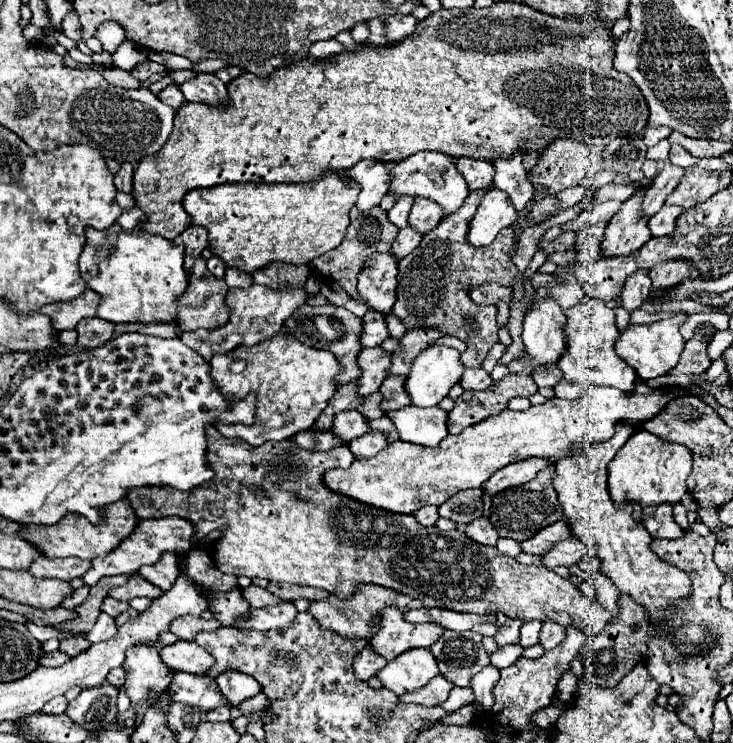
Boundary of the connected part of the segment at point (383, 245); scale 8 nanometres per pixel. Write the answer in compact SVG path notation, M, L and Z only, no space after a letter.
M380 205L374 207L374 209L370 209L370 211L360 211L358 207L354 207L354 209L350 211L350 227L348 227L348 233L346 233L346 237L342 239L342 243L340 243L336 249L332 249L332 251L328 251L328 253L316 257L314 261L310 261L310 267L312 267L312 271L316 271L318 275L326 277L328 281L340 283L340 285L356 299L356 297L358 297L358 291L356 291L358 273L362 271L364 261L366 261L368 255L372 255L372 253L384 253L384 251L388 251L390 245L392 245L392 241L396 239L398 231L400 231L400 229L394 227L394 225L388 221L388 213L386 213Z

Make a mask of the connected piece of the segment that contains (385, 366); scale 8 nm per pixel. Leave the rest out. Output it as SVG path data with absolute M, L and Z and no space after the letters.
M382 347L362 349L362 353L360 353L362 375L358 379L360 393L370 395L370 393L378 391L382 381L388 377L390 365L392 365L392 355L388 351L384 351Z

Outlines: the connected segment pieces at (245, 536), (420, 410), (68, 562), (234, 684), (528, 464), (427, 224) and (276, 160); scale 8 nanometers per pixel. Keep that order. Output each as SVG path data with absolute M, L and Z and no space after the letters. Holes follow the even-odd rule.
M208 427L208 463L216 473L216 481L212 481L212 485L202 485L192 493L156 487L134 489L128 497L138 519L178 515L192 521L196 525L192 543L198 543L210 531L222 530L222 539L216 541L214 549L214 561L222 573L318 587L340 599L350 599L362 583L376 583L416 597L424 607L444 607L478 615L502 611L504 615L520 617L522 621L552 619L564 627L584 621L584 629L588 633L602 633L612 615L596 601L588 601L578 587L568 579L558 577L554 571L540 565L522 565L514 557L498 553L496 547L472 541L458 529L440 531L438 527L424 527L414 515L382 511L328 491L322 485L322 473L330 467L348 467L352 461L354 457L348 447L330 449L328 453L300 453L300 449L292 449L288 441L268 441L260 447L252 447L240 439L232 441L222 437L216 427ZM258 487L262 487L270 499L256 493Z
M408 405L398 411L388 411L386 415L396 425L400 439L408 443L436 447L448 435L446 429L448 413L442 407L426 409L426 407Z
M40 557L40 561L36 561L32 565L32 569L28 569L34 577L48 577L48 579L62 579L62 581L72 581L74 577L82 577L88 569L90 569L90 561L80 561L74 557L68 559L48 559L48 557Z
M228 669L224 673L220 673L216 677L216 683L220 687L220 691L224 693L224 697L230 701L230 705L238 705L248 697L254 697L256 693L260 693L260 685L254 677L248 677L242 671L236 669Z
M522 459L522 461L516 461L512 465L506 465L504 469L500 469L496 475L492 475L488 479L488 485L484 485L482 489L488 491L490 495L496 495L508 487L516 487L516 485L524 485L528 483L530 479L536 477L536 473L540 469L544 469L546 465L550 465L548 459Z
M416 197L412 211L410 211L410 225L416 227L422 233L428 233L430 229L434 229L438 225L438 221L444 217L444 211L440 209L440 205L436 201L430 201L426 197Z
M494 3L490 7L478 9L440 9L436 13L430 13L426 19L418 21L412 35L404 37L396 45L356 45L354 51L342 51L340 55L332 59L312 59L304 57L296 63L290 63L286 67L278 67L268 77L258 77L254 73L240 73L232 83L228 83L228 103L226 105L206 105L206 103L184 103L174 117L174 129L164 143L164 147L156 153L156 157L146 157L138 163L134 171L134 183L132 183L132 197L136 201L136 207L144 211L146 221L142 221L142 229L148 233L162 235L166 239L174 239L190 225L190 215L184 213L182 199L188 191L196 187L214 187L220 183L306 183L316 179L324 169L336 169L346 171L352 165L356 165L360 159L372 157L378 161L402 161L404 157L418 153L418 151L442 151L450 157L474 157L474 159L498 159L498 157L510 157L516 149L544 149L548 141L556 137L578 137L578 139L594 139L602 137L602 145L608 145L616 137L634 137L640 135L646 127L648 119L648 107L644 103L644 97L640 89L634 85L634 81L614 71L612 67L614 59L614 43L610 29L604 29L600 21L594 17L550 17L544 15L524 3Z

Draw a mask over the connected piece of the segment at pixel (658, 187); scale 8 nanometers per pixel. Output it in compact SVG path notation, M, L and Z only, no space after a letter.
M664 161L662 173L652 181L652 185L648 187L648 193L644 197L644 213L648 213L648 217L652 217L654 213L660 211L666 197L678 187L682 175L684 175L682 167L672 165L670 161Z

